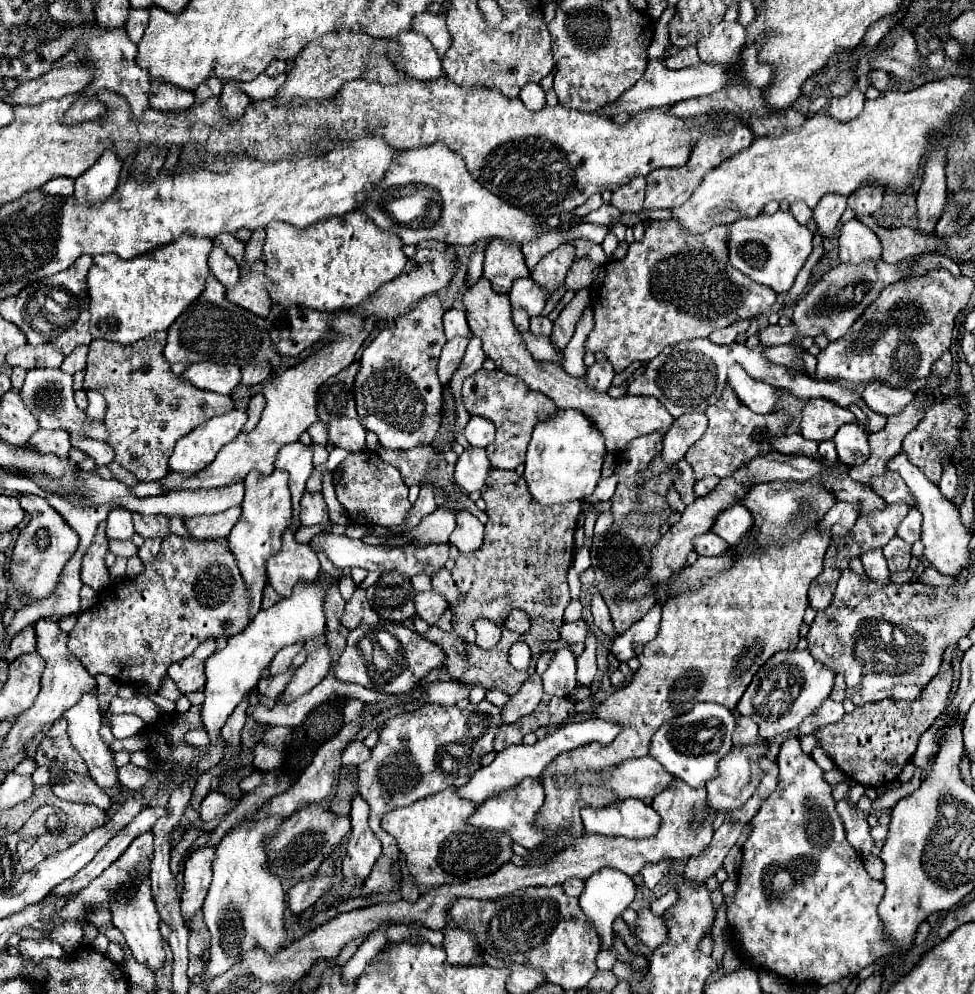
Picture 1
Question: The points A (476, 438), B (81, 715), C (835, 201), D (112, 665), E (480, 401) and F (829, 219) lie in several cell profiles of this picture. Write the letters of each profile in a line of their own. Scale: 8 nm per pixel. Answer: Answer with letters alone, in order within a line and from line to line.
A
B
C F
D
E

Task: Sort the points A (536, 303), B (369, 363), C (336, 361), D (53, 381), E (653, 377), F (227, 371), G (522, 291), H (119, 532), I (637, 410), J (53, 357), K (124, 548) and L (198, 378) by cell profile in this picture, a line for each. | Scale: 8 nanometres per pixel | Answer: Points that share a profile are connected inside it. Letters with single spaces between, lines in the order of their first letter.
A G
B
C
D
E
F L
H
I
J
K

